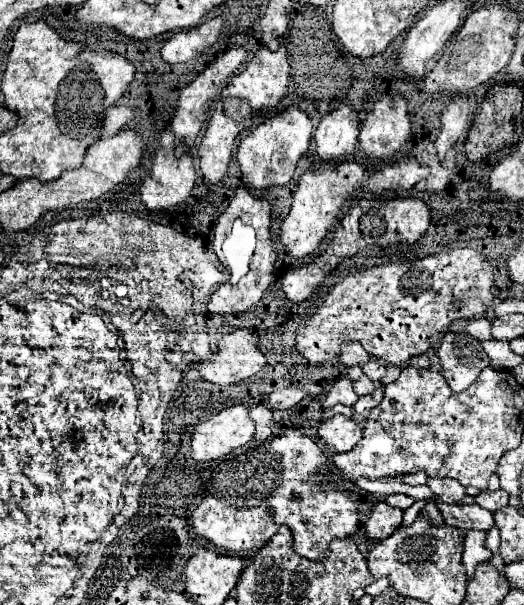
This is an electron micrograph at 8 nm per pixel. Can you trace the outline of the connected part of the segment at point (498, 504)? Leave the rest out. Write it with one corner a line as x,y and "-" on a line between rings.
502,488
500,490
494,490
494,492
480,492
476,496
476,504
490,510
490,512
498,512
500,508
508,506
508,492
504,492

